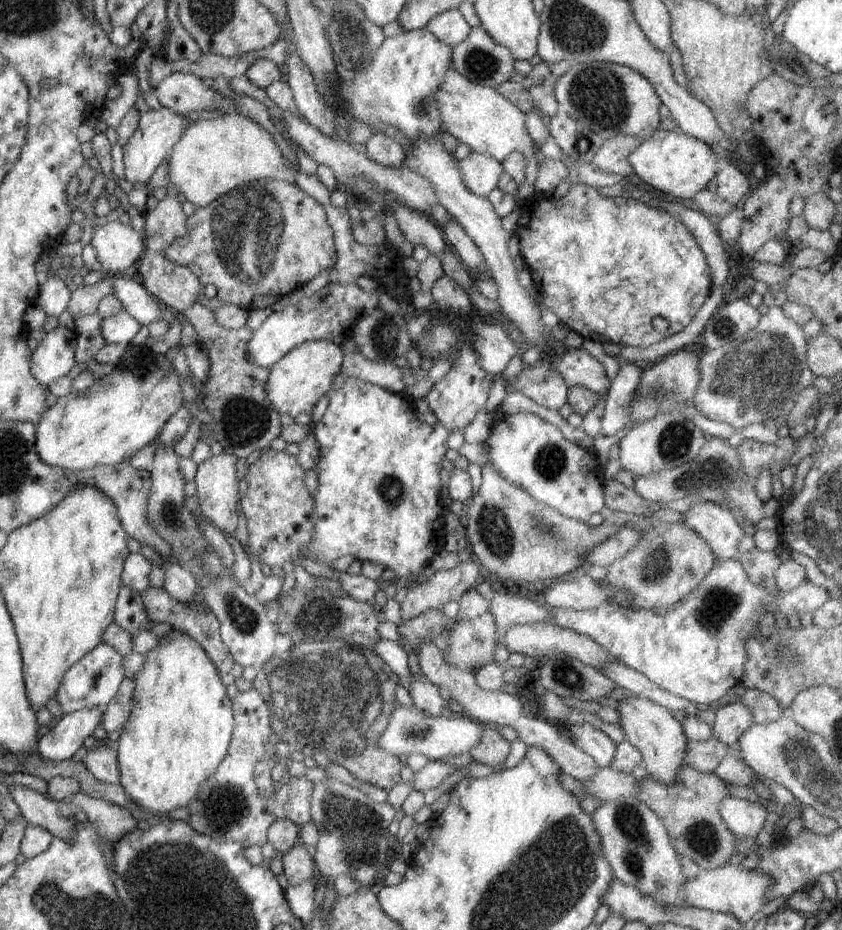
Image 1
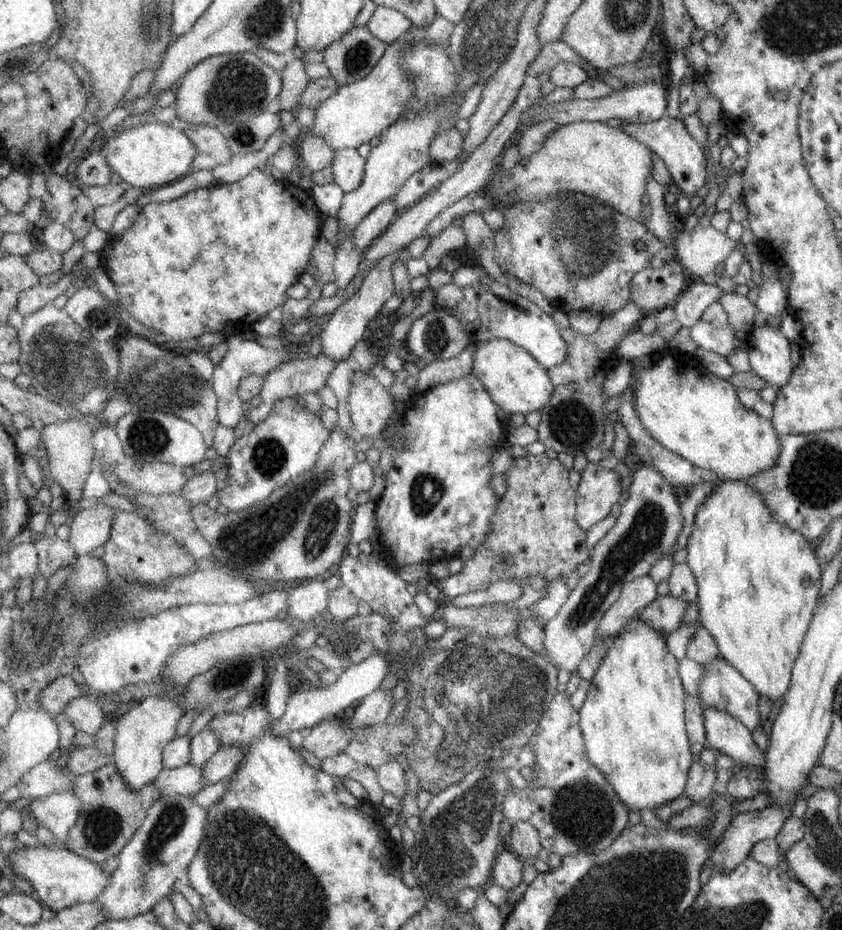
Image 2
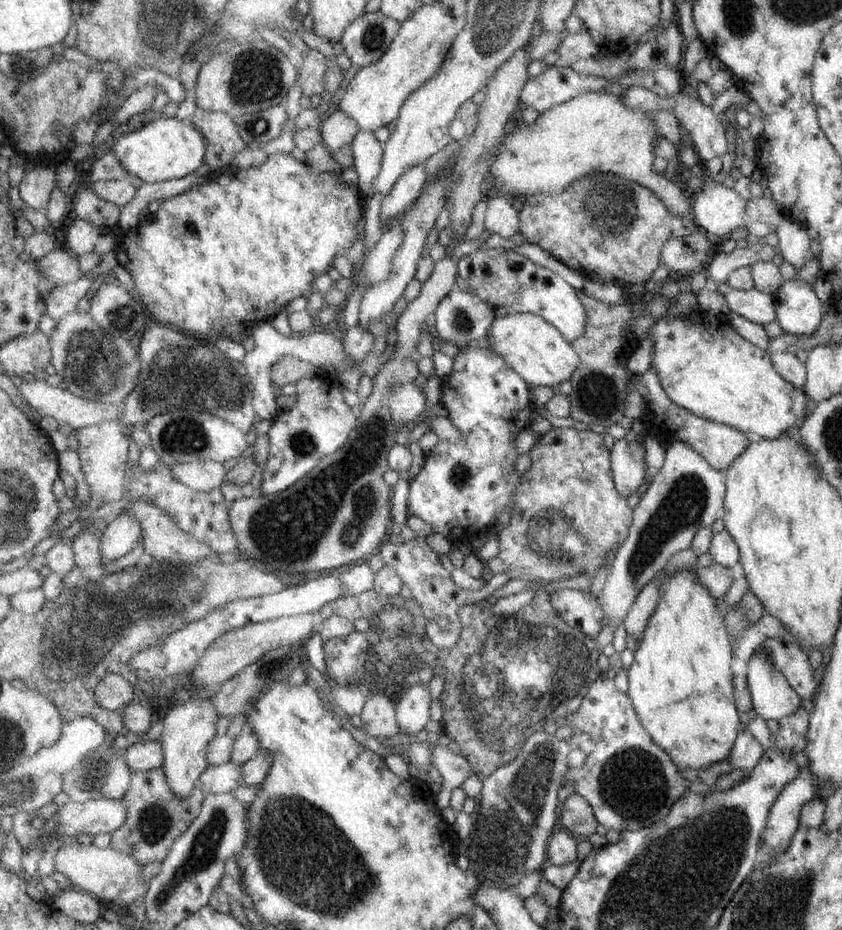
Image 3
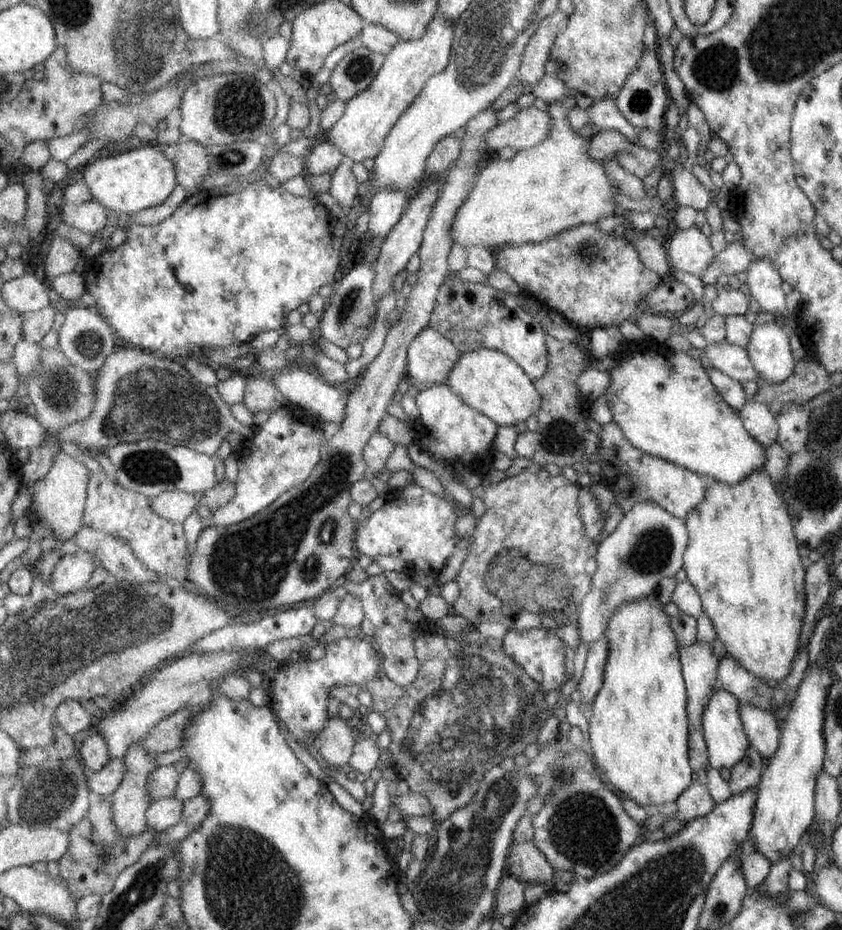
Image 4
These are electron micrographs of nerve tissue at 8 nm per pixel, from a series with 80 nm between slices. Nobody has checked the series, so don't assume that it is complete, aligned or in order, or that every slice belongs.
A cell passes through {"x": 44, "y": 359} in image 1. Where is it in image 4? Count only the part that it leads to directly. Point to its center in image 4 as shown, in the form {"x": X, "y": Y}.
{"x": 768, "y": 350}

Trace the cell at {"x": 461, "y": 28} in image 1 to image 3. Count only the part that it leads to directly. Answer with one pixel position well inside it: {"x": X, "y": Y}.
{"x": 399, "y": 5}

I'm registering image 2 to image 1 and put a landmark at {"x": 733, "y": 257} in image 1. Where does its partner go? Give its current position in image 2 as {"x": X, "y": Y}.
{"x": 93, "y": 246}

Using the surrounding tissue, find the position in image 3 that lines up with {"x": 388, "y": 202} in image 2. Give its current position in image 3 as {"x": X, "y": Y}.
{"x": 409, "y": 185}

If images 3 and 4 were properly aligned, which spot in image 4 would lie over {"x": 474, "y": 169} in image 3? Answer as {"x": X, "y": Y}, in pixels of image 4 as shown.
{"x": 451, "y": 209}

